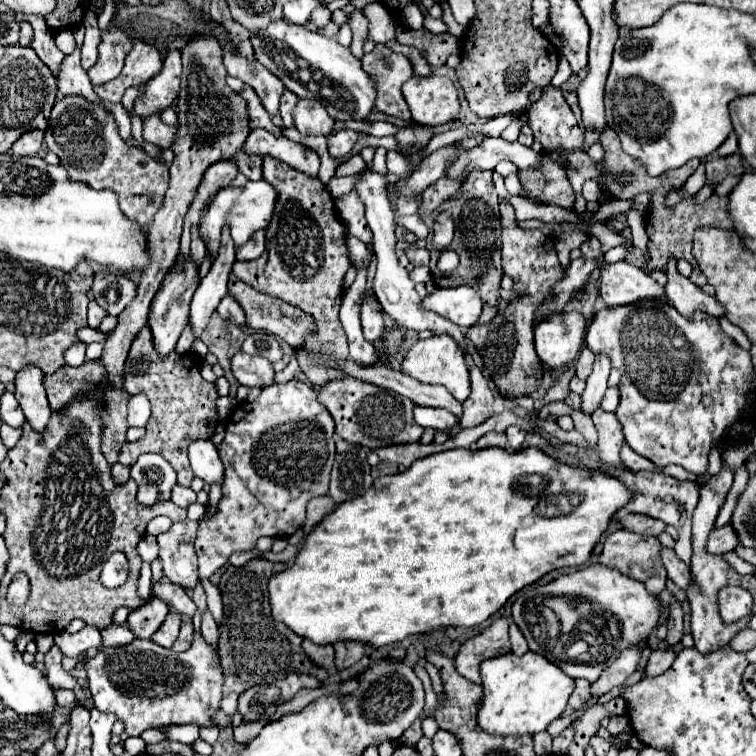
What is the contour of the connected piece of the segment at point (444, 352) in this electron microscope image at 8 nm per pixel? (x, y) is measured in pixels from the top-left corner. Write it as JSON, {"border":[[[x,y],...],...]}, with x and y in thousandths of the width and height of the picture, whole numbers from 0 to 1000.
{"border":[[[574,443],[569,448],[550,451],[537,472],[532,475],[532,491],[556,507],[569,509],[587,509],[608,533],[622,522],[622,501],[619,501],[619,485],[614,478],[614,470],[603,451],[595,443]]]}

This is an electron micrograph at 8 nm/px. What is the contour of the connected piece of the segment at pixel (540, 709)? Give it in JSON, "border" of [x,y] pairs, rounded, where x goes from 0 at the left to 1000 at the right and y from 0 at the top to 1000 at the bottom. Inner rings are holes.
{"border":[[[698,861],[690,869],[683,869],[677,864],[643,872],[635,877],[635,896],[640,909],[640,922],[632,938],[632,956],[640,967],[648,972],[706,972],[720,967],[735,948],[743,946],[746,935],[751,933],[751,922],[759,914],[759,898],[754,898],[743,885],[738,885],[733,877],[728,877],[722,869],[706,866]]]}

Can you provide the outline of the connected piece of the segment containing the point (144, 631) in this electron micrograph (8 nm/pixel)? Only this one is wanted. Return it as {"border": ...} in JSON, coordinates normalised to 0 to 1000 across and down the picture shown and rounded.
{"border":[[[201,790],[196,800],[169,813],[167,829],[177,837],[180,845],[198,845],[206,837],[206,832],[217,824],[220,813],[222,813],[222,803],[214,795]]]}

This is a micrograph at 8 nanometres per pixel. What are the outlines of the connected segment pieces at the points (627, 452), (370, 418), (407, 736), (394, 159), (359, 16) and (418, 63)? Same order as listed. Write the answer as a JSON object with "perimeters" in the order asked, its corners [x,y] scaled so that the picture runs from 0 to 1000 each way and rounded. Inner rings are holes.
{"perimeters":[[[[831,589],[823,591],[820,604],[825,607],[825,612],[833,623],[865,623],[868,620],[857,607],[852,607],[849,602],[841,602],[841,597],[836,597]]],[[[458,499],[450,504],[437,504],[426,515],[421,515],[421,530],[437,544],[444,560],[444,573],[463,586],[476,586],[487,594],[513,591],[524,586],[550,586],[561,570],[548,557],[545,541],[548,533],[532,522],[524,522],[521,517],[513,517],[508,512],[481,507],[468,499]]],[[[550,951],[550,956],[545,956],[545,962],[540,962],[540,967],[534,967],[534,972],[529,975],[529,983],[540,988],[550,988],[553,980],[556,980],[556,951]]],[[[513,198],[511,204],[511,217],[515,229],[526,231],[529,238],[540,237],[550,221],[537,217],[537,212],[530,201]]],[[[468,12],[468,15],[463,17],[460,33],[463,33],[466,44],[468,44],[468,52],[466,52],[463,65],[468,67],[471,75],[479,75],[479,73],[481,73],[479,60],[481,60],[481,54],[484,54],[484,49],[487,49],[487,25],[484,25],[484,20],[479,17],[479,12]]],[[[516,54],[509,58],[515,65],[525,70],[533,70],[545,83],[548,97],[557,102],[569,101],[571,93],[565,79],[557,74],[556,67],[545,61],[528,58],[526,54]]]]}

